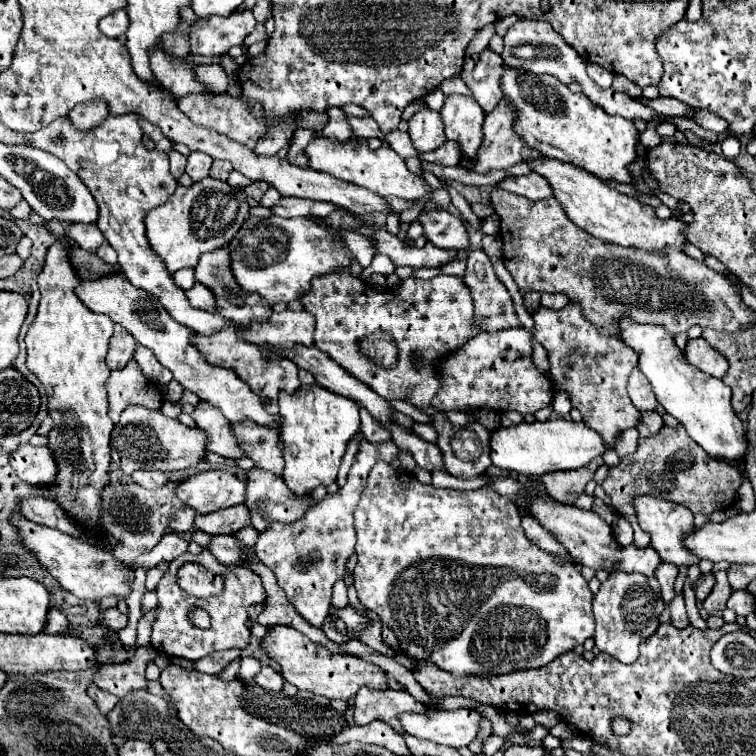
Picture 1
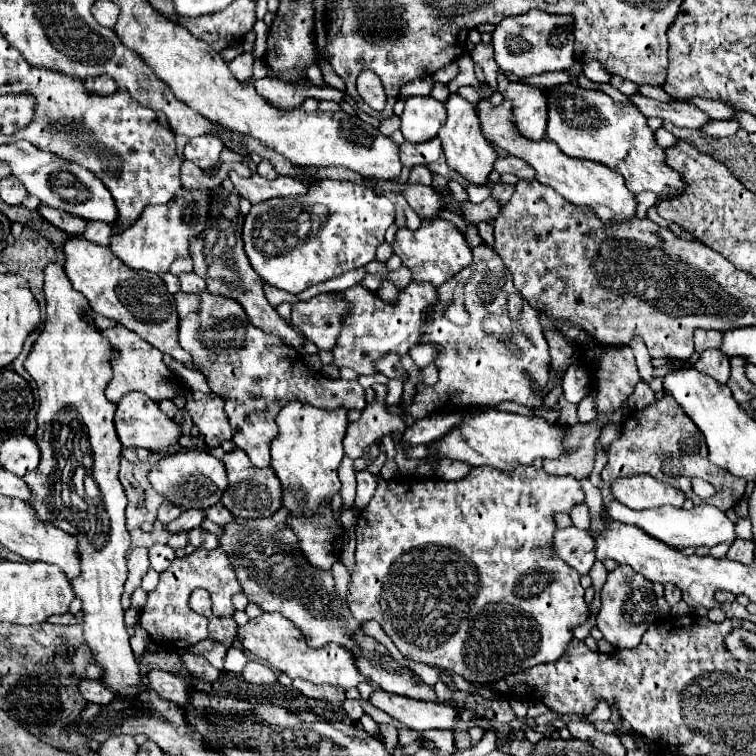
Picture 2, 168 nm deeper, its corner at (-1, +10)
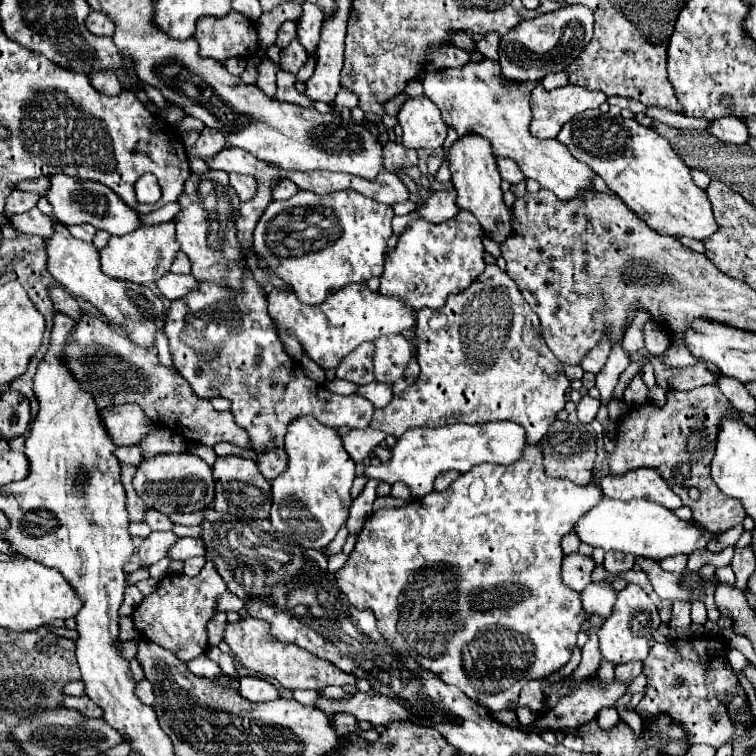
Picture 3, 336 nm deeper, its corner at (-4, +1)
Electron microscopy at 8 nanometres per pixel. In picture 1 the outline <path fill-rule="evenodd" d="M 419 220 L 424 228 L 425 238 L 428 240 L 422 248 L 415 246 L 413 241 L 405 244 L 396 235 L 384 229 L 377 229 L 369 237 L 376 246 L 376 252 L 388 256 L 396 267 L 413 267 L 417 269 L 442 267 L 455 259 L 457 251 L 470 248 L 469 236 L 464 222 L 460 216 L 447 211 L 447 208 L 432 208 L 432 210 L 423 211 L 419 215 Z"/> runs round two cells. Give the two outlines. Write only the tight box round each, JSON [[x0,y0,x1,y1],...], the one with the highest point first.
[[419,208,470,251],[369,229,457,268]]

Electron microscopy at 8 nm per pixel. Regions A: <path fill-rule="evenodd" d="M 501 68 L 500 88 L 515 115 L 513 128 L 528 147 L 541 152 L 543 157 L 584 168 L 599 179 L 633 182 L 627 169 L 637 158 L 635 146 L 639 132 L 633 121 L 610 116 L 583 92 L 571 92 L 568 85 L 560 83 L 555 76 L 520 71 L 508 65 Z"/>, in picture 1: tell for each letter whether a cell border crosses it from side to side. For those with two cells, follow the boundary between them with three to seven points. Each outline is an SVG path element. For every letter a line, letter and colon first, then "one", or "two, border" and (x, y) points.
A: one

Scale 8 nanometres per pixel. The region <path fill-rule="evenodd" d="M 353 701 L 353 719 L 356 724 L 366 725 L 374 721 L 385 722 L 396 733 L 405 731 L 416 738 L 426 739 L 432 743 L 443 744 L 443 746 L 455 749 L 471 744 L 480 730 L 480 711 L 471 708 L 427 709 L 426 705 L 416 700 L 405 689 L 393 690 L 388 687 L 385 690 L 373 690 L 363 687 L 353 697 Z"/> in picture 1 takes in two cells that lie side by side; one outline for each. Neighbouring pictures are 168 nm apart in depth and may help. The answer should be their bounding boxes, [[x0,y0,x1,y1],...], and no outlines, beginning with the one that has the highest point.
[[353,687,426,732],[399,708,481,749]]

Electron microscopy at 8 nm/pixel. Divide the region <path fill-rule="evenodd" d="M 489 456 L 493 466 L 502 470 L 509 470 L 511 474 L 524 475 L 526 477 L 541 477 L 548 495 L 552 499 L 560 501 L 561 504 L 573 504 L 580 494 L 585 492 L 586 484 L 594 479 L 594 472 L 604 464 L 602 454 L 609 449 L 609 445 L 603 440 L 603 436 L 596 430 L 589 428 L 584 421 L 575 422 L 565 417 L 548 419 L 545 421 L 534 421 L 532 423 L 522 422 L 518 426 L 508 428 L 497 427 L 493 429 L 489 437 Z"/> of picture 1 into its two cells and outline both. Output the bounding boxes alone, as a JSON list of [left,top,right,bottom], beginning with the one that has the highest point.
[[489,417,609,477],[542,457,604,504]]

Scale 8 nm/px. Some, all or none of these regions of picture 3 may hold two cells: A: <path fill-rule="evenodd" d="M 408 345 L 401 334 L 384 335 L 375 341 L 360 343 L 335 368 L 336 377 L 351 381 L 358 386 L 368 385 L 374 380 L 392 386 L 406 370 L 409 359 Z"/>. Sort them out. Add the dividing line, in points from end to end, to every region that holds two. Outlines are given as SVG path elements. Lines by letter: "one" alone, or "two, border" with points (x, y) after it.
A: two, border (373, 341), (375, 348), (372, 358), (372, 374), (375, 379)

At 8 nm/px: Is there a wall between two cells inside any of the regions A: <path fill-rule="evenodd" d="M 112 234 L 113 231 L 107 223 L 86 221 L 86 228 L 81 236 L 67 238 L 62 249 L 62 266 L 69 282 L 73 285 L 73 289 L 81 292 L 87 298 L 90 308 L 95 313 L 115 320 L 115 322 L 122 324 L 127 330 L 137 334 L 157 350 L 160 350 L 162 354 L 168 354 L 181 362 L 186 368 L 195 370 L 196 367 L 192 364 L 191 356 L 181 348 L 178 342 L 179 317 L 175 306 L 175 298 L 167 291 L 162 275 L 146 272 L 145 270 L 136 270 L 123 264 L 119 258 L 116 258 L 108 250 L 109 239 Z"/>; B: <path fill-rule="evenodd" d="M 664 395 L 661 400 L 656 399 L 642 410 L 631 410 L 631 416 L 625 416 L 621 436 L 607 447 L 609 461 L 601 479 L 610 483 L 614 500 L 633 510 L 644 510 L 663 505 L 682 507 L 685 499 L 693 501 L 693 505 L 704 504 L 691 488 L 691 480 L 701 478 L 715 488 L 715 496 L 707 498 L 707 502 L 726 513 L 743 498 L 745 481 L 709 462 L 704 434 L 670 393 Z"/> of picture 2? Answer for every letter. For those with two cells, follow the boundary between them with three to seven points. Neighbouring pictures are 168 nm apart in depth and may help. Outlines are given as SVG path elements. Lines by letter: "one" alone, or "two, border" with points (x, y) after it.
A: two, border (81, 237), (94, 242), (107, 247)
B: two, border (610, 483), (618, 477), (649, 473), (676, 487), (686, 498)

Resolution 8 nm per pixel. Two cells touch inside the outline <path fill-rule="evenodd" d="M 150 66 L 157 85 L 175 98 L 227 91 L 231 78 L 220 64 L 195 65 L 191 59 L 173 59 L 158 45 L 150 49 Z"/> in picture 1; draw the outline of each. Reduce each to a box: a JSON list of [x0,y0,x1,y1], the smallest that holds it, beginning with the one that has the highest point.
[[149,45,207,97],[195,64,231,93]]

